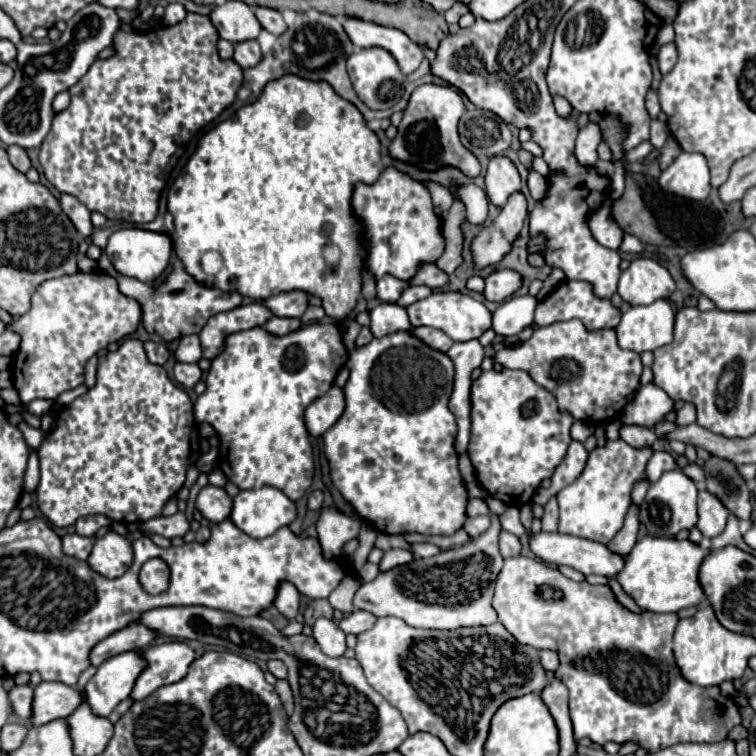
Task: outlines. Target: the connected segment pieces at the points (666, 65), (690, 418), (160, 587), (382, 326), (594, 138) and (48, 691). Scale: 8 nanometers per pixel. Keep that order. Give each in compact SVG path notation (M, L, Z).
M675 44L661 46L659 56L657 56L657 62L659 62L661 74L667 74L677 64L677 48L675 48Z
M683 404L683 408L677 412L677 424L683 424L683 426L687 426L687 424L691 424L691 422L695 422L695 418L697 418L697 410L693 408L693 404Z
M152 558L142 566L139 581L143 589L152 595L164 592L169 587L169 568L163 564L163 560Z
M379 304L369 314L371 314L371 332L375 338L411 330L407 310L399 304Z
M589 122L585 128L581 128L577 136L577 146L575 146L575 156L581 164L591 166L597 162L597 146L601 144L601 128L597 122Z
M41 682L33 692L33 716L29 722L33 726L41 726L55 718L71 716L81 702L83 694L73 686L61 682Z

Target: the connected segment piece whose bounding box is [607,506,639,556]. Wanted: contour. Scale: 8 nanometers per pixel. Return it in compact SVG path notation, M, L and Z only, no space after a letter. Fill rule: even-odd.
M631 506L623 528L617 532L617 536L607 544L607 548L619 556L627 556L637 542L637 530L639 530L639 514L637 506Z

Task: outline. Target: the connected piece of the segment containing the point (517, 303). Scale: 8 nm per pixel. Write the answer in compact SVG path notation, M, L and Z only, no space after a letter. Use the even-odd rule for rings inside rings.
M531 294L527 296L515 296L507 302L503 302L493 312L493 330L501 336L515 336L521 330L533 326L533 314L539 300Z

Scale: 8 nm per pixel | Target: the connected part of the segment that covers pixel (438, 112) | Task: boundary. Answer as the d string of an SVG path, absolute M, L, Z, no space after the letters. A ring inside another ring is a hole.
M423 84L415 88L405 108L403 120L397 126L397 136L391 140L389 156L395 160L413 164L427 172L435 172L443 166L453 166L453 168L459 168L469 178L479 176L481 172L479 160L459 140L457 124L463 112L465 112L463 100L451 86Z

